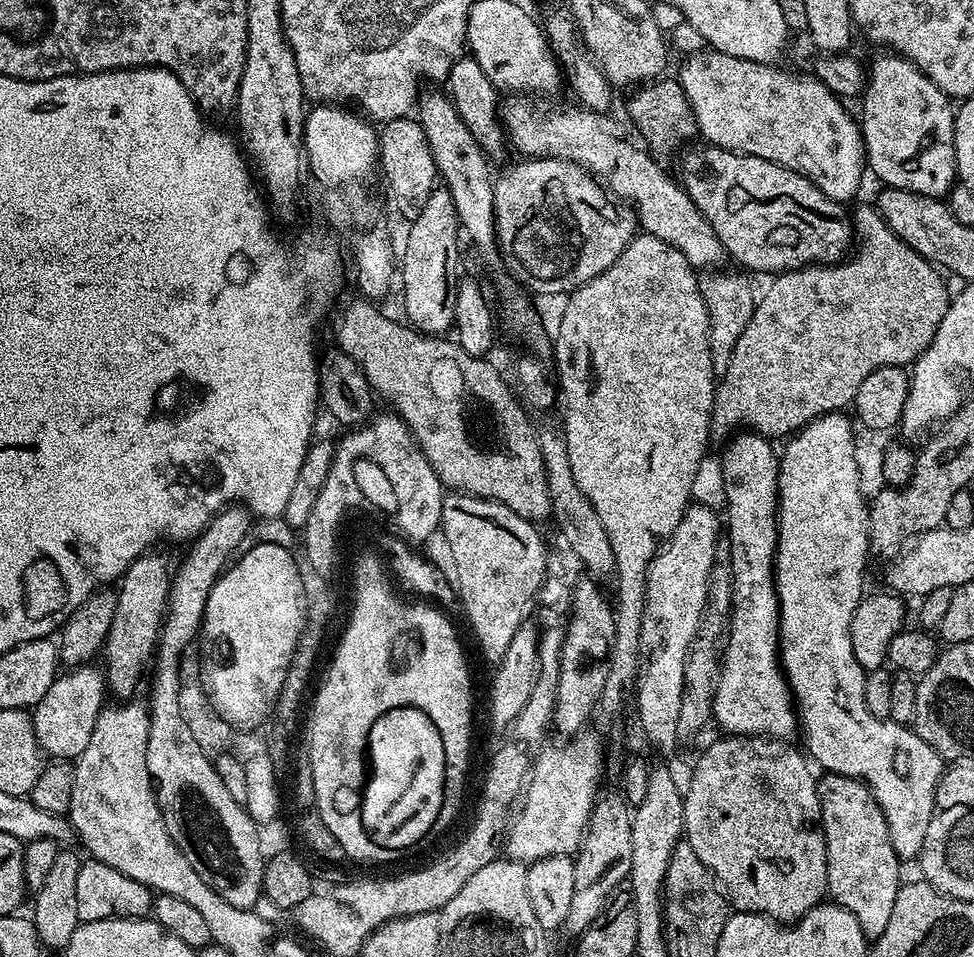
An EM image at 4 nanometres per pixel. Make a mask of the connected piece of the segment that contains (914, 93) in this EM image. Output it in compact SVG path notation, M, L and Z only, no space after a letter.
M880 54L867 69L868 85L858 123L864 136L866 164L890 188L910 190L937 198L947 197L957 183L956 151L954 150L953 101L941 88L934 86L916 65L895 54Z

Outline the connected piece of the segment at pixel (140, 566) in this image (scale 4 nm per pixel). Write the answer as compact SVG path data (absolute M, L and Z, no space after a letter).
M145 554L128 566L118 581L114 622L110 622L110 634L102 649L102 671L106 688L113 697L131 697L144 672L144 666L153 659L158 647L164 613L168 610L168 591L172 589L173 573L168 572L168 560L164 556Z

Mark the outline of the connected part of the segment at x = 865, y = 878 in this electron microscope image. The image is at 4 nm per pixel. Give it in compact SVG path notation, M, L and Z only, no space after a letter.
M830 772L819 777L816 789L820 795L820 823L824 829L824 841L828 851L828 896L846 910L850 910L854 918L858 918L858 926L862 926L865 940L874 941L890 923L890 910L894 910L894 898L902 883L902 861L890 842L886 818L871 790L862 780Z

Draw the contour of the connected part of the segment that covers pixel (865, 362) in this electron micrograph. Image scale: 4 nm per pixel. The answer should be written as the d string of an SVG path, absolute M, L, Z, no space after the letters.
M871 203L868 204L862 205L850 216L854 236L858 241L854 248L854 252L857 252L856 257L853 255L839 264L814 264L806 268L793 268L791 272L779 273L773 279L776 281L765 290L764 297L761 295L757 299L756 309L752 312L750 322L746 322L746 330L742 330L742 338L738 338L738 346L734 346L734 354L730 354L730 366L726 366L722 379L716 385L716 403L712 406L710 431L713 437L728 438L737 430L744 429L769 438L784 435L787 437L803 428L805 424L809 424L817 416L840 412L847 404L849 407L855 401L858 386L862 386L862 382L866 382L866 378L870 378L874 370L882 366L911 365L932 344L936 328L942 322L950 303L950 291L948 292L943 280L945 277L938 271L937 265L930 263L925 256L920 256L906 242L902 242L902 238L898 238L898 234L894 234L894 230L890 230L888 223L880 217L879 211Z

